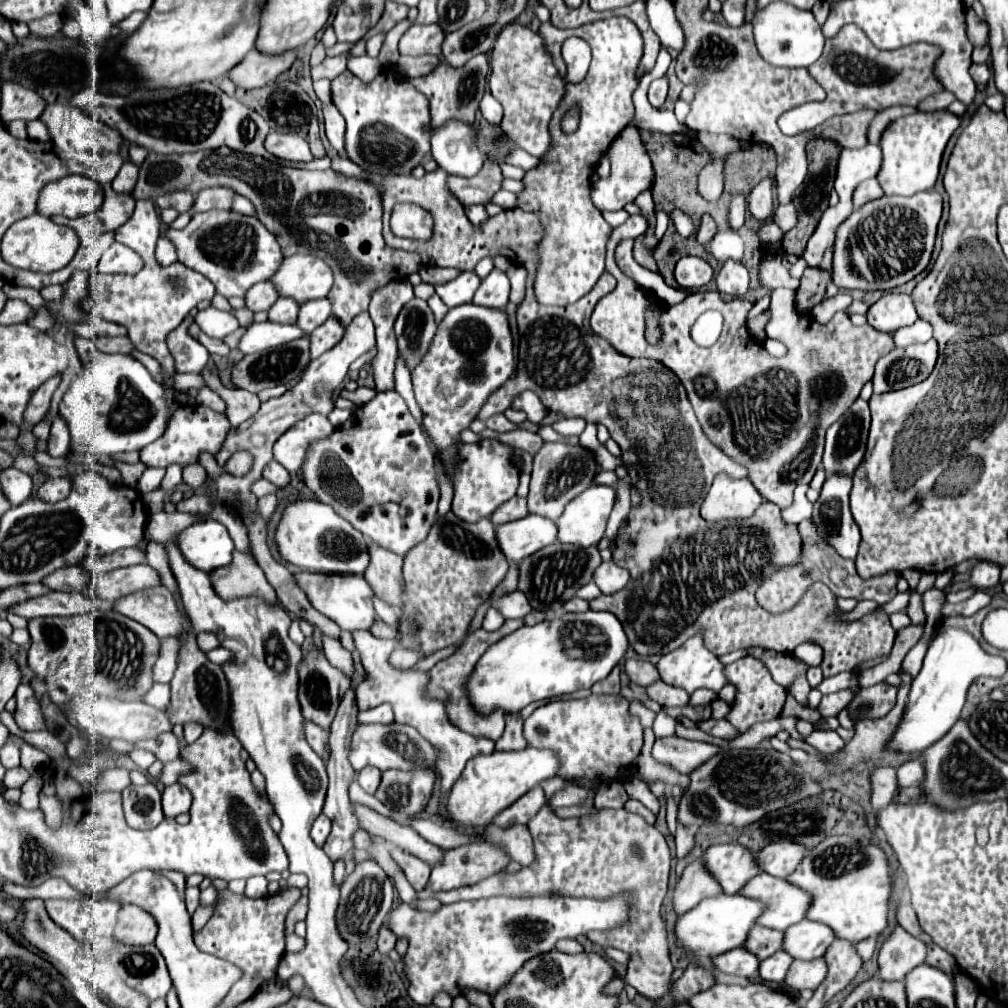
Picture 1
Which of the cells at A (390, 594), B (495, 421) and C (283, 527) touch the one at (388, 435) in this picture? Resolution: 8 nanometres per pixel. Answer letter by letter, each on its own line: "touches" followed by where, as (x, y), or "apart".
A: touches (385, 548)
B: apart
C: touches (342, 517)

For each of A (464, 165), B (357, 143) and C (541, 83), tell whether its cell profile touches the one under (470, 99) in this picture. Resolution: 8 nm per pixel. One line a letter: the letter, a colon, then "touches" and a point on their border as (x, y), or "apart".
A: touches (450, 120)
B: touches (419, 91)
C: touches (490, 71)

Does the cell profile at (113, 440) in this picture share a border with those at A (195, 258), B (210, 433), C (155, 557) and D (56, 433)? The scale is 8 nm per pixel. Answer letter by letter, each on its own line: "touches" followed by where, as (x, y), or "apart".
A: apart
B: touches (157, 438)
C: apart
D: touches (67, 429)

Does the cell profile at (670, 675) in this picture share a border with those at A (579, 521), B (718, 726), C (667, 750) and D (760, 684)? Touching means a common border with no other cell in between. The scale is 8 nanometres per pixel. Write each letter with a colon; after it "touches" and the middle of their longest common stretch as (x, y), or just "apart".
A: apart
B: apart
C: apart
D: touches (724, 673)

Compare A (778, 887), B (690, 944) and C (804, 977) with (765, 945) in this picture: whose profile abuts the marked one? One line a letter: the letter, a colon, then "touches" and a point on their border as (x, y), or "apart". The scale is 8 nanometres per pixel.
A: touches (768, 927)
B: touches (747, 934)
C: apart

